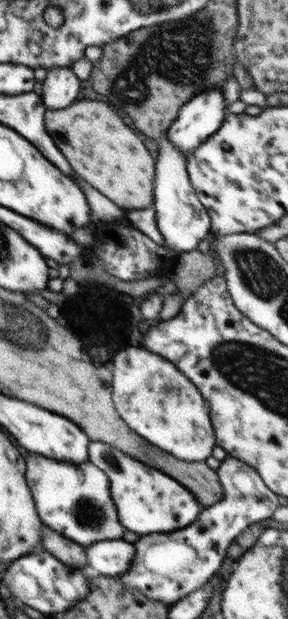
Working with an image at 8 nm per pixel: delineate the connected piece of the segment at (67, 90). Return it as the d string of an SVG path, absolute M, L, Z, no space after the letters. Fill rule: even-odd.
M72 67L49 69L42 85L42 101L48 109L70 107L80 95L81 80L72 72Z

